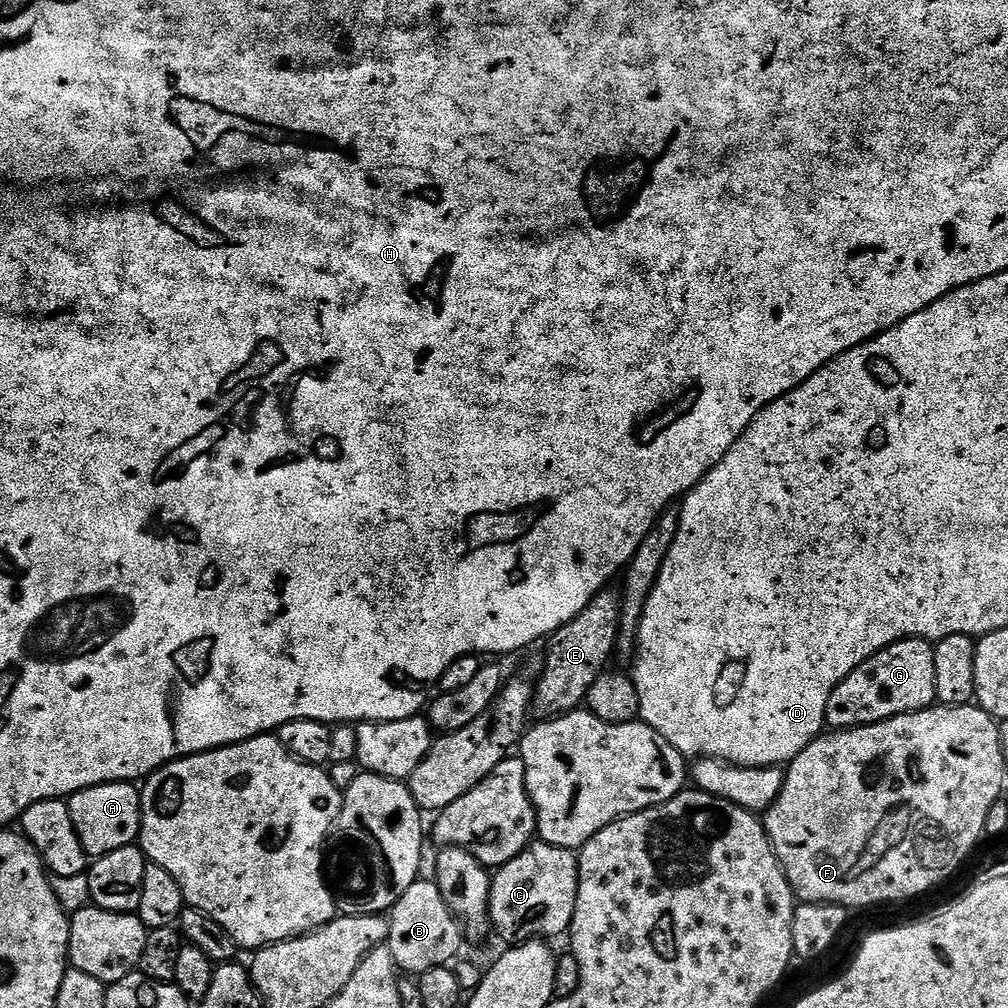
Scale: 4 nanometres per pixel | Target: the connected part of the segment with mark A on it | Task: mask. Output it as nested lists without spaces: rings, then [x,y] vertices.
[[[135,783],[99,784],[67,797],[70,818],[74,818],[74,830],[78,830],[78,838],[82,842],[89,857],[105,856],[114,850],[122,850],[122,846],[136,844],[140,839],[140,788]]]

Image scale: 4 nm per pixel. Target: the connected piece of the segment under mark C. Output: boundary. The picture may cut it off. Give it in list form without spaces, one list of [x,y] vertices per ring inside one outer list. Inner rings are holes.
[[[533,842],[523,848],[510,862],[500,865],[492,876],[492,889],[488,899],[488,915],[491,927],[504,940],[525,944],[527,940],[539,940],[548,936],[560,936],[569,931],[574,918],[574,906],[578,898],[577,853],[570,848],[559,848],[553,844]]]

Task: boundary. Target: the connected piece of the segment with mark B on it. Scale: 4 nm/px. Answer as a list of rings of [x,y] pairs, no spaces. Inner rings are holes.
[[[417,878],[390,910],[386,947],[397,969],[404,974],[419,974],[451,965],[461,955],[460,943],[466,940],[460,921],[450,906],[446,906],[438,886],[431,879],[424,879]]]

